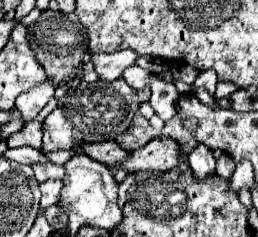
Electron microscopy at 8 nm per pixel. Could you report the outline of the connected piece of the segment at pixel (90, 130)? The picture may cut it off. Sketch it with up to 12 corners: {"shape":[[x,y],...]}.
{"shape":[[80,86],[44,120],[44,150],[128,130],[150,88]]}

